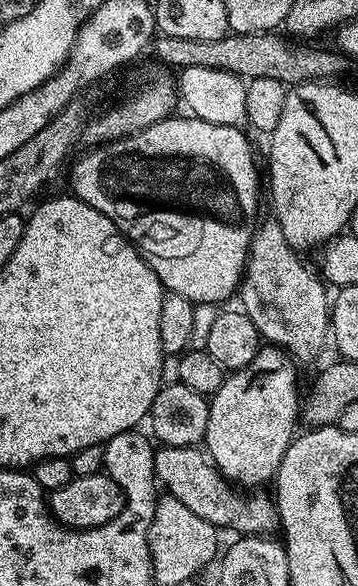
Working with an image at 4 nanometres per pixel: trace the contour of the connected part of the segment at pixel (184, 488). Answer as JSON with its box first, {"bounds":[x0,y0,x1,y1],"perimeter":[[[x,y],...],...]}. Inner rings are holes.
{"bounds":[154,447,279,536],"perimeter":[[[159,447],[154,453],[154,478],[169,495],[184,502],[192,514],[204,518],[204,522],[219,530],[231,528],[234,534],[243,536],[268,536],[279,531],[278,507],[274,505],[273,495],[266,493],[265,496],[262,490],[247,494],[232,486],[211,464],[201,447]]]}

